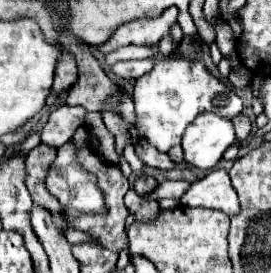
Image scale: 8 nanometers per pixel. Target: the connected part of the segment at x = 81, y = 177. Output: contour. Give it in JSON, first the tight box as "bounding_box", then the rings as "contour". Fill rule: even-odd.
{"bounding_box":[46,141,106,235],"contour":[[[68,141],[66,145],[58,147],[56,159],[50,165],[48,173],[46,173],[46,189],[60,201],[60,205],[64,207],[64,227],[60,229],[60,233],[64,235],[66,229],[74,229],[74,221],[84,215],[84,213],[98,213],[98,215],[106,215],[106,203],[104,203],[104,193],[102,189],[98,189],[98,179],[86,171],[82,167],[82,163],[78,161],[78,147],[74,141]]]}

